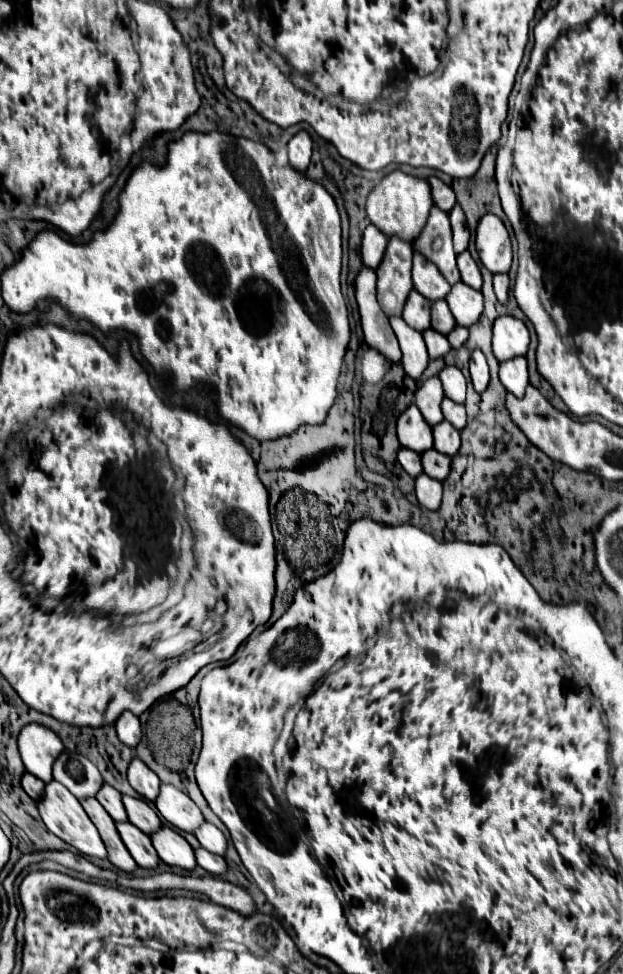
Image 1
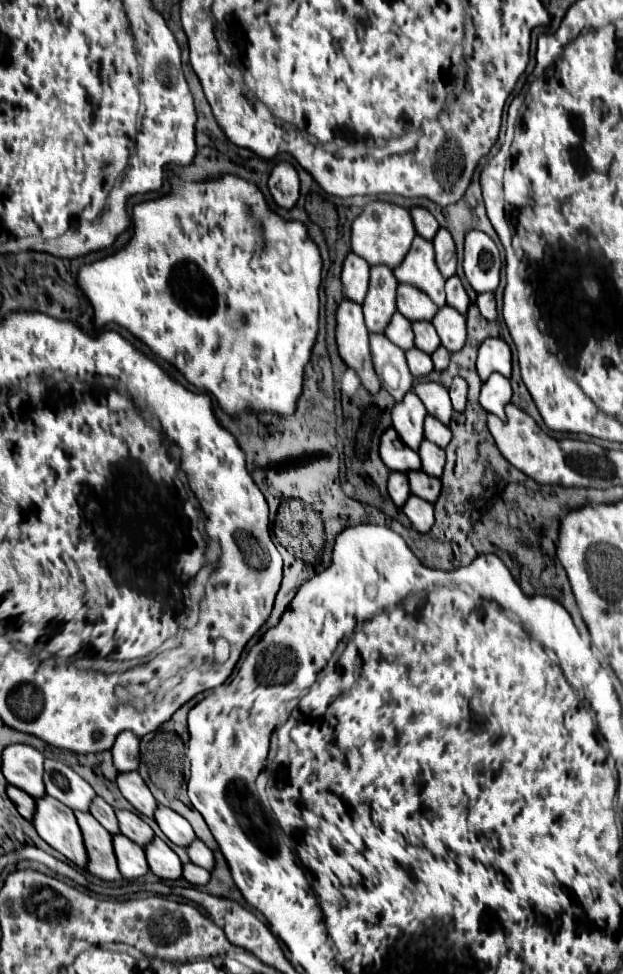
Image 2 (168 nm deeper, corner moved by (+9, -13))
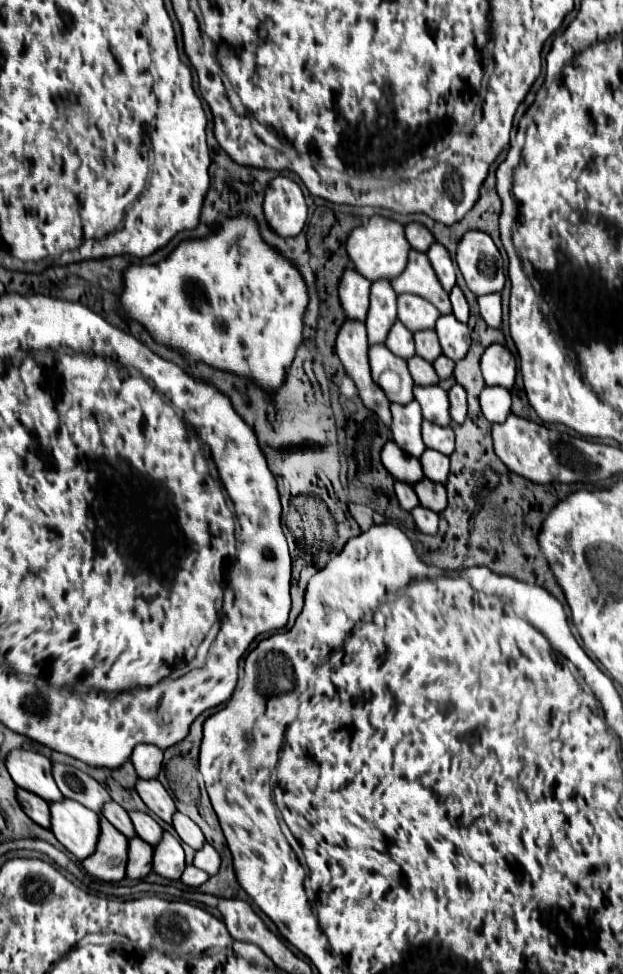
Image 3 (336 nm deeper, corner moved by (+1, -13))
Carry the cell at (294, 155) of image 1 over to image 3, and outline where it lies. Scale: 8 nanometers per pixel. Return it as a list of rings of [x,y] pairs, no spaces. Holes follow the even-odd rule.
[[[284,175],[270,181],[262,209],[268,227],[280,237],[296,237],[306,223],[306,201],[302,189]]]

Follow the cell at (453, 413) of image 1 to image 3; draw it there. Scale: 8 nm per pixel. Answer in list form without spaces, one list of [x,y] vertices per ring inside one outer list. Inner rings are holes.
[[[422,421],[422,439],[428,449],[436,449],[444,455],[452,455],[454,451],[452,427],[440,427],[440,425],[432,425],[430,421]]]

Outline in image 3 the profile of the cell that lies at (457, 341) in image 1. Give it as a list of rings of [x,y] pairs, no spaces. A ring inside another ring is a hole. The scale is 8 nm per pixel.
[[[440,355],[432,365],[434,365],[434,369],[436,369],[440,379],[448,379],[452,375],[452,371],[454,371],[454,361],[444,357],[444,355]]]

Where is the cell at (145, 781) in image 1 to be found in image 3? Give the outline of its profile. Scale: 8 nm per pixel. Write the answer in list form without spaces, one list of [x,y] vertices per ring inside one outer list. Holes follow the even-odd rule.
[[[140,779],[136,789],[150,811],[154,811],[166,823],[172,823],[172,815],[176,813],[176,805],[174,805],[170,793],[162,787],[162,783],[158,779],[148,779],[148,781]]]

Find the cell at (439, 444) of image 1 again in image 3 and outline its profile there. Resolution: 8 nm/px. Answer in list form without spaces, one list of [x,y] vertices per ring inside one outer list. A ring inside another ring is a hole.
[[[426,449],[420,457],[420,463],[422,463],[424,477],[428,477],[430,481],[436,481],[436,483],[446,483],[448,473],[450,473],[448,457],[444,457],[442,453],[438,453],[434,449]]]

